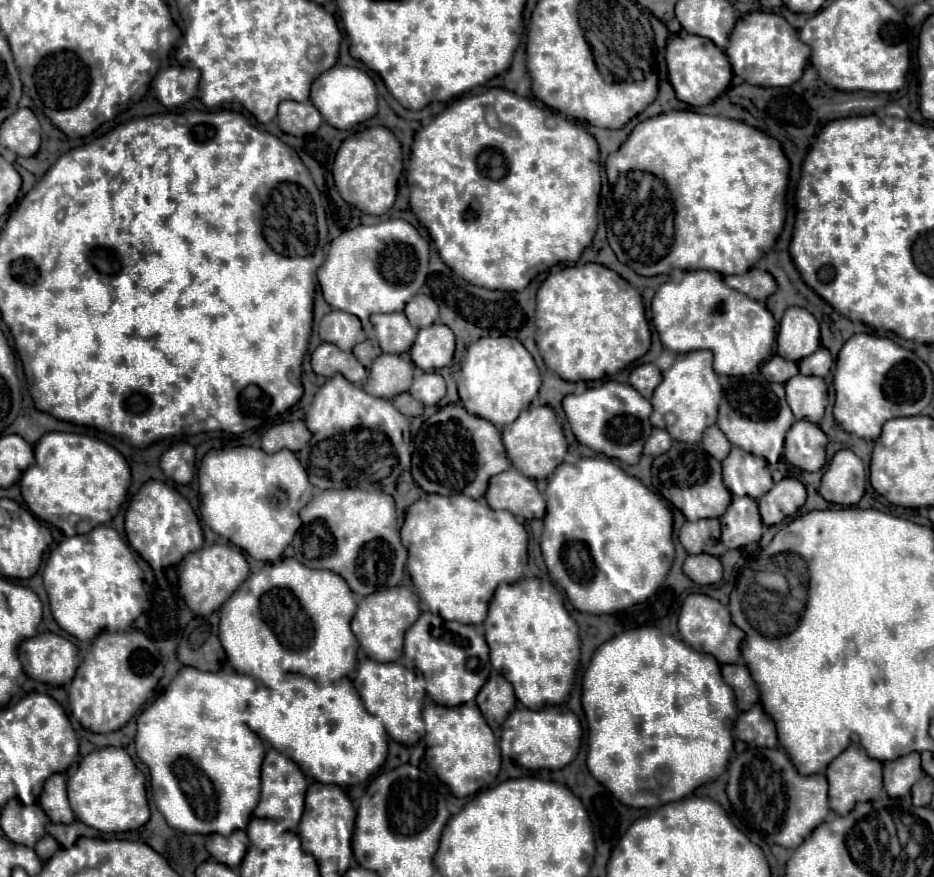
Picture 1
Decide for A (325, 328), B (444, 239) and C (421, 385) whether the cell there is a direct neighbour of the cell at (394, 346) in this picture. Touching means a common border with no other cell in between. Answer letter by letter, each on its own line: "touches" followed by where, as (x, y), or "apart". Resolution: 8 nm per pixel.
A: touches (365, 332)
B: apart
C: apart

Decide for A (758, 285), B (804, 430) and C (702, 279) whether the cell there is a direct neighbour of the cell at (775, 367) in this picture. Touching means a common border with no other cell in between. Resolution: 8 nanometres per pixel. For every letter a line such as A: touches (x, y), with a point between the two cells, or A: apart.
A: apart
B: apart
C: touches (765, 361)

